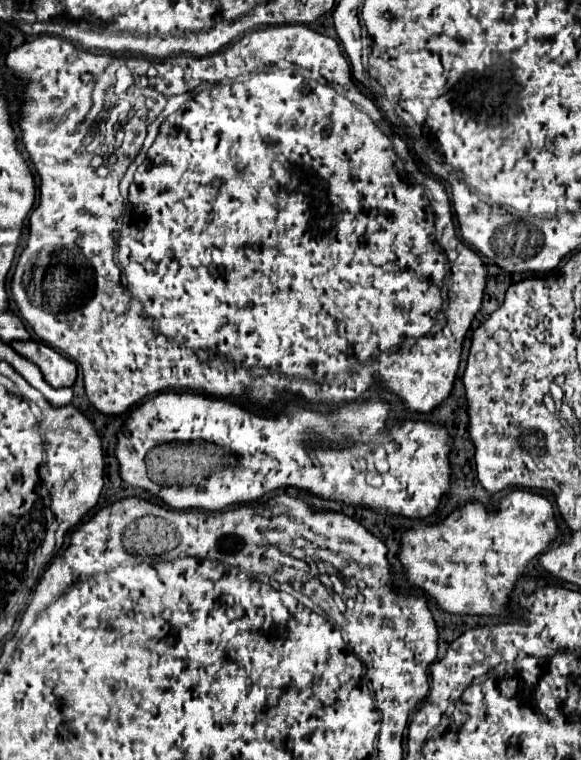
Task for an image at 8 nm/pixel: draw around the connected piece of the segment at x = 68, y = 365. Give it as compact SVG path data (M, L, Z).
M18 340L12 346L14 350L18 350L18 354L22 354L24 358L28 358L30 362L38 364L38 368L42 370L46 382L54 388L64 388L64 386L72 386L76 380L76 364L70 362L68 358L64 358L60 352L56 352L54 348L50 348L44 342L38 340Z

